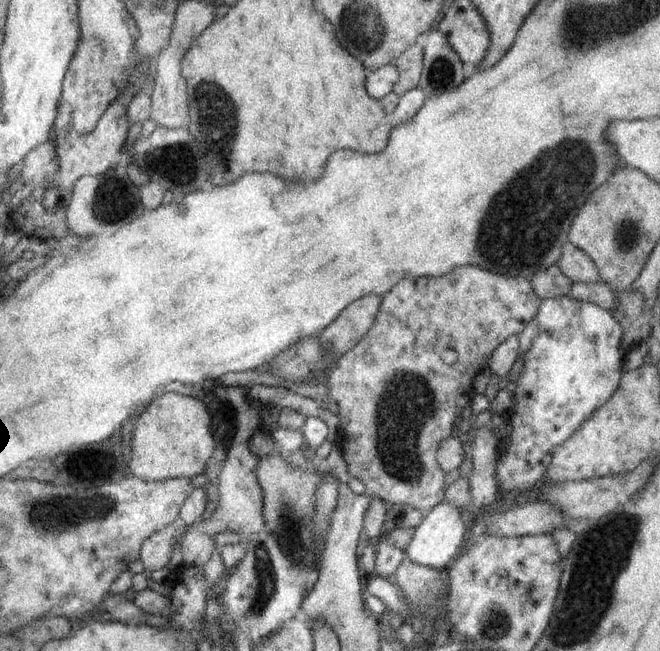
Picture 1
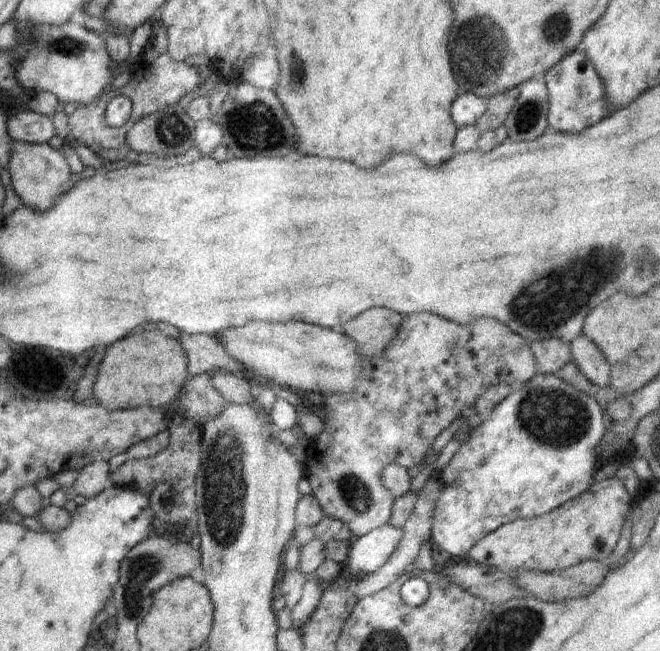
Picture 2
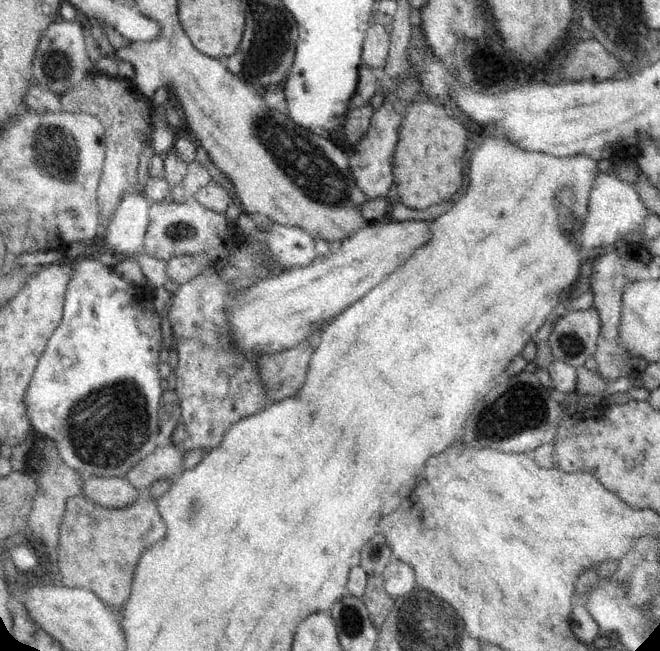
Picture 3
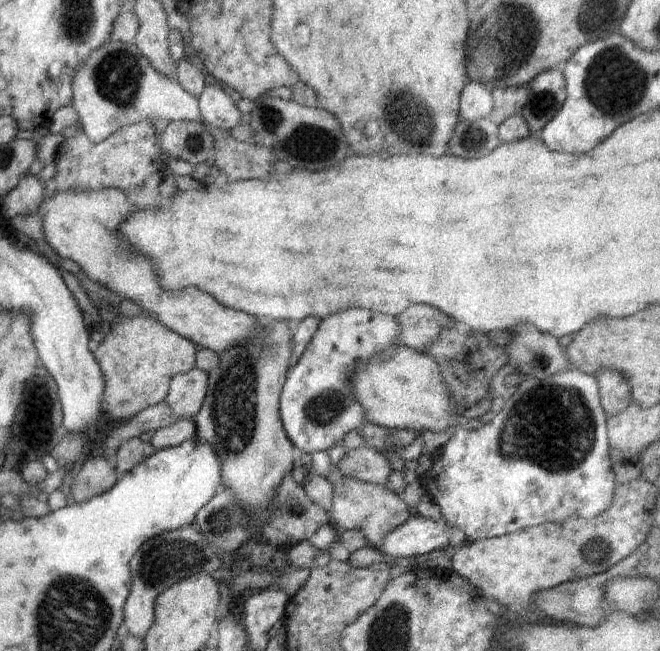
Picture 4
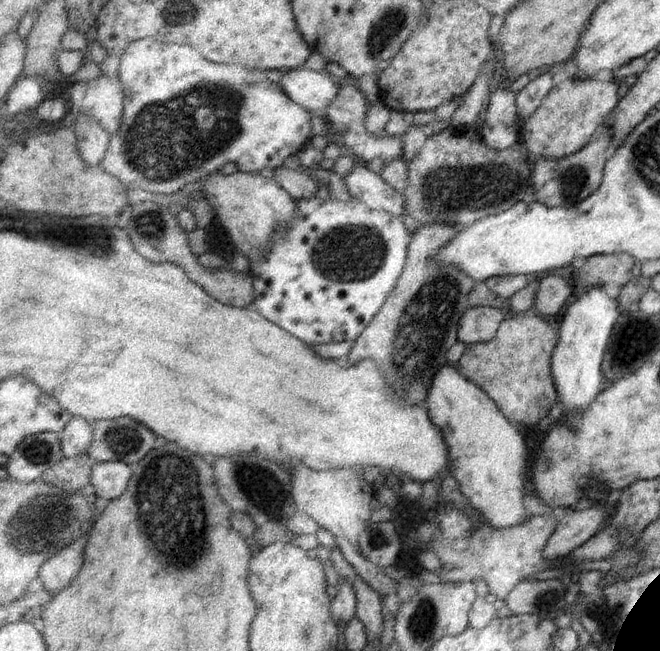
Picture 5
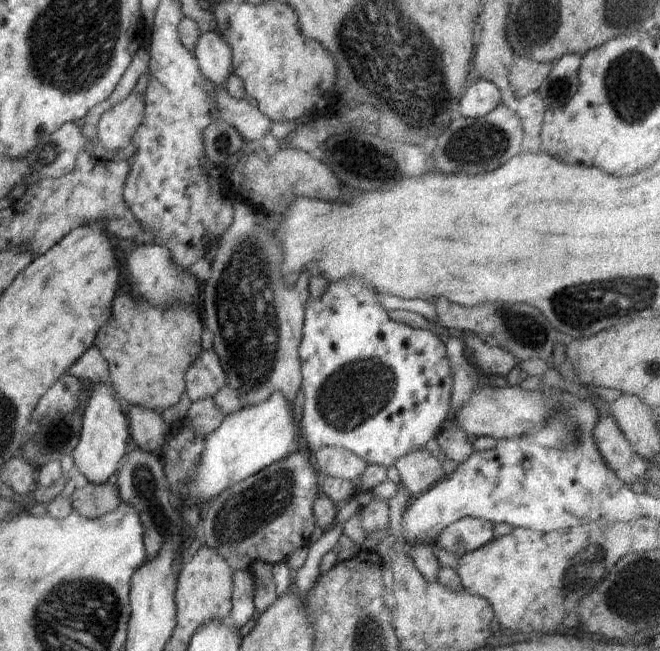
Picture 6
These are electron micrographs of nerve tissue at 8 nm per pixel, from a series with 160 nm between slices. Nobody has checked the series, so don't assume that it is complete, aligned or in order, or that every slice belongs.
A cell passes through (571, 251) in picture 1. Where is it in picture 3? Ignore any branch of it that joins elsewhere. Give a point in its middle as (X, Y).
(116, 492)

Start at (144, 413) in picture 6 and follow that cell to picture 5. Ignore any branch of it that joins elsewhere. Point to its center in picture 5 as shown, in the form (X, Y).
(553, 290)

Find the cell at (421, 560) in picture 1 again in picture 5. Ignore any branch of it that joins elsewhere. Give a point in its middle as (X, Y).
(315, 88)

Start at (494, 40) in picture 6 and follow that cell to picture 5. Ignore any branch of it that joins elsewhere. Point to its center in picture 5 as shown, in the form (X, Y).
(57, 572)

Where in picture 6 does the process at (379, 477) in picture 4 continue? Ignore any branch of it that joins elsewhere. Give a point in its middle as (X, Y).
(336, 463)

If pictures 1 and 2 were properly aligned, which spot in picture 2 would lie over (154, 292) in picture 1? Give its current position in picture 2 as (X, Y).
(176, 234)

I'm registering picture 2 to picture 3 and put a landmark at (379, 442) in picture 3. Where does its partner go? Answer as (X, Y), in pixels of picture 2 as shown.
(383, 211)

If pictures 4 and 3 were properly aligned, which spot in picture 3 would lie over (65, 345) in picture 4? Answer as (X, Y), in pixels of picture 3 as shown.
(494, 116)

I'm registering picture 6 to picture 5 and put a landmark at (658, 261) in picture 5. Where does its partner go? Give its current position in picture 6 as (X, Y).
(53, 512)

